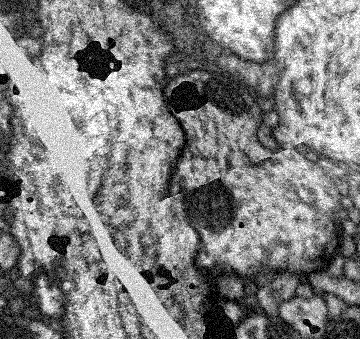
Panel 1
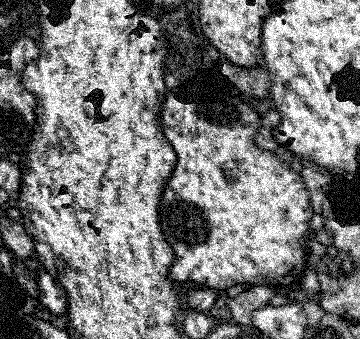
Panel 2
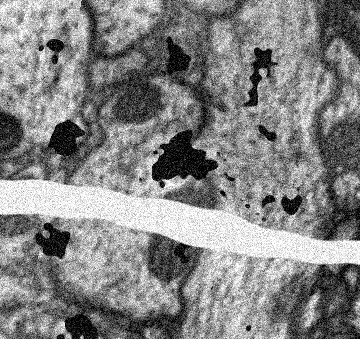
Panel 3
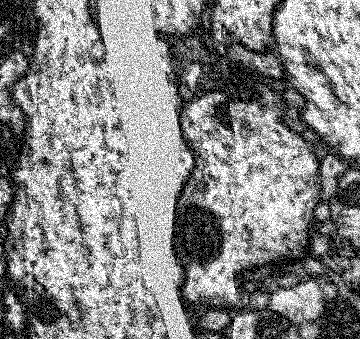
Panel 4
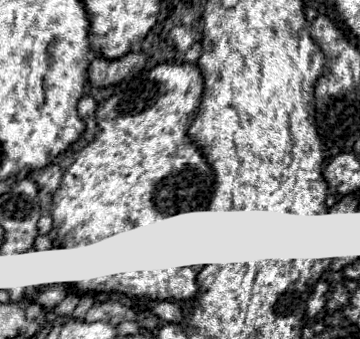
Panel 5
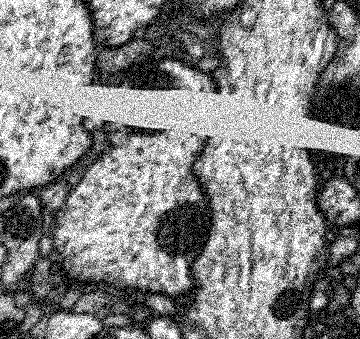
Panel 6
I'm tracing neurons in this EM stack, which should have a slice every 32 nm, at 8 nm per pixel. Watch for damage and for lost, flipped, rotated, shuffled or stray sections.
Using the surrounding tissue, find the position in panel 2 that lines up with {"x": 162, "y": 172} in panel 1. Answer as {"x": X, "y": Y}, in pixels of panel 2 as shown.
{"x": 157, "y": 186}

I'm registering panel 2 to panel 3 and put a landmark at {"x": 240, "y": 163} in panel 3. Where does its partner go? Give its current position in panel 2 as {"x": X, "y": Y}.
{"x": 127, "y": 167}

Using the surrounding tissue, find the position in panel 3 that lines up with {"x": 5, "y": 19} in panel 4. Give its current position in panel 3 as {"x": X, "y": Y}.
{"x": 351, "y": 3}

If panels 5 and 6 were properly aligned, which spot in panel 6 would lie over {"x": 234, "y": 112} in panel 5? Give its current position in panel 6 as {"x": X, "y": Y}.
{"x": 231, "y": 157}

